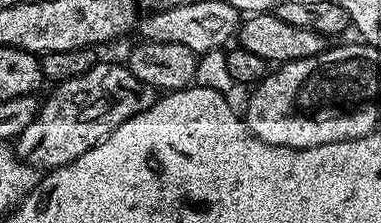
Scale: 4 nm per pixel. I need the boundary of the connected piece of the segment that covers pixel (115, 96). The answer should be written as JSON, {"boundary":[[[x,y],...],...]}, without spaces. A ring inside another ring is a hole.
{"boundary":[[[104,61],[74,79],[59,82],[53,89],[39,106],[39,114],[16,139],[17,156],[44,171],[78,159],[126,119],[146,111],[158,100],[158,90],[136,78],[125,64]]]}

